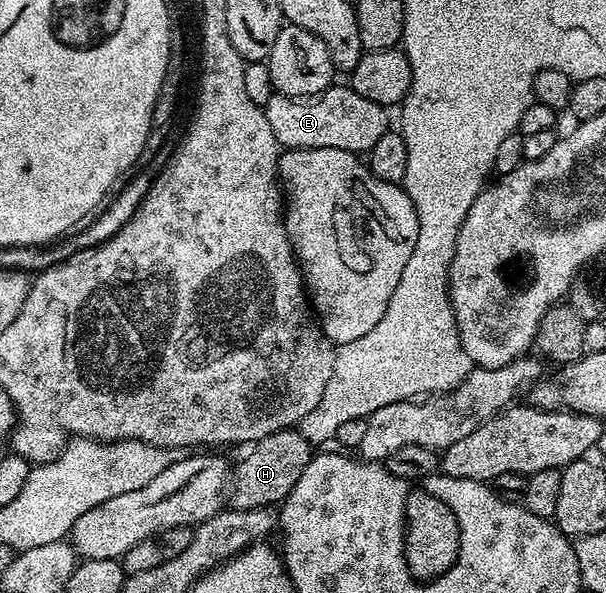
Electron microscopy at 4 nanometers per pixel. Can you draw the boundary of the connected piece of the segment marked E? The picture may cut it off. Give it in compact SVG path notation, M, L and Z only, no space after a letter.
M333 84L314 98L287 98L284 94L273 93L263 107L276 141L289 150L338 148L359 155L372 150L390 128L389 111L374 104L374 100L366 100L366 96L358 96L348 84Z

